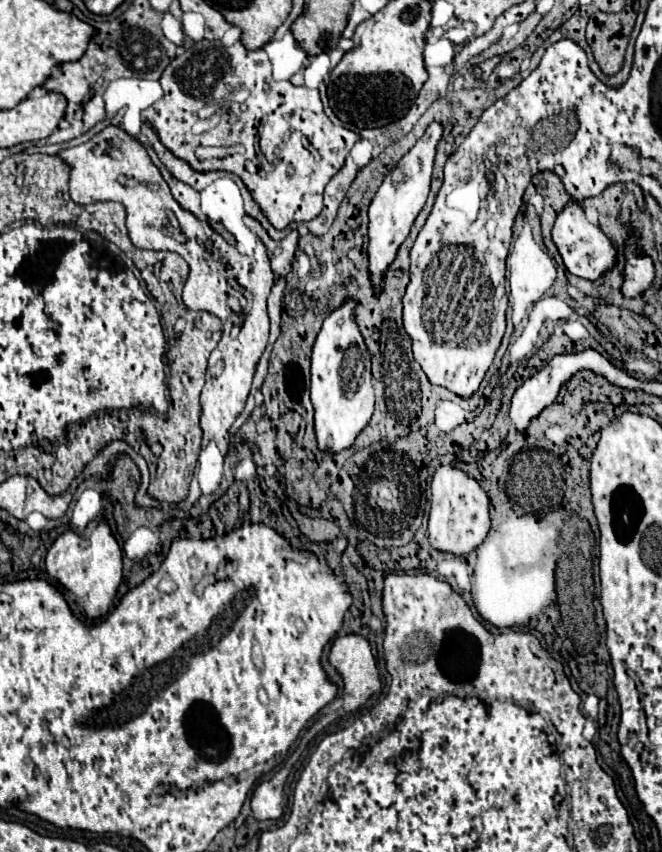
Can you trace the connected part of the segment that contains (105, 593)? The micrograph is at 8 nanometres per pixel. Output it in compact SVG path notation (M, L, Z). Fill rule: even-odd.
M98 524L92 536L78 532L60 534L46 554L46 572L58 580L70 594L76 596L76 604L84 610L86 618L100 618L108 614L114 602L118 584L122 582L122 550L110 532L108 524Z

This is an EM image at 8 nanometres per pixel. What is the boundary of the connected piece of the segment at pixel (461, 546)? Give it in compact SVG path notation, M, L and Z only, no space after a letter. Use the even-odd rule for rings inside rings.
M440 466L430 484L430 518L428 518L428 540L432 548L440 552L450 552L454 556L466 556L472 552L488 534L488 496L482 486L466 476L462 470L452 466Z

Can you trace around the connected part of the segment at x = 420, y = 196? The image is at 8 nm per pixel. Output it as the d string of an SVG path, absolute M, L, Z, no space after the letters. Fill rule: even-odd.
M432 124L428 126L426 134L416 142L416 146L398 162L398 166L386 176L382 186L378 188L376 196L370 202L370 224L368 224L368 272L372 278L372 288L376 294L384 290L384 274L388 266L394 262L398 248L406 240L416 216L420 214L422 206L426 204L428 192L430 192L430 180L432 180L432 164L436 154L436 144L442 136L442 126Z

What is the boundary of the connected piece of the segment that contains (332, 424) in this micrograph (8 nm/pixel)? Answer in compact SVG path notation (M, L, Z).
M346 302L334 310L322 324L312 348L310 400L314 406L316 444L330 454L352 448L356 436L374 414L374 382L364 338L354 322L354 302Z

